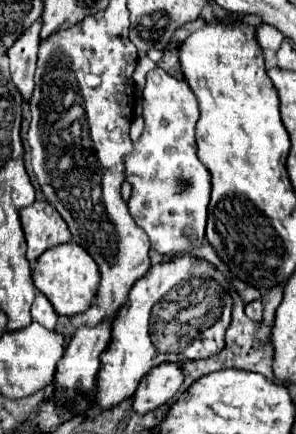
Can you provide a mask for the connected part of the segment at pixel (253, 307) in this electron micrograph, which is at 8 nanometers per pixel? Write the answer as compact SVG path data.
M253 300L253 302L245 304L245 314L247 314L251 320L259 322L261 316L263 316L263 304L261 304L261 300Z

